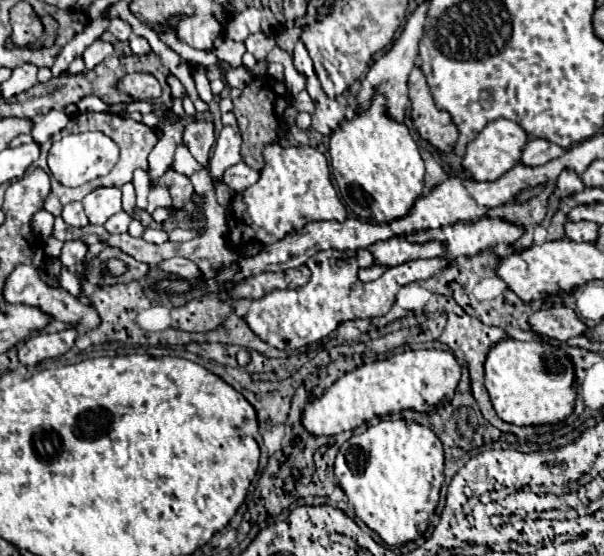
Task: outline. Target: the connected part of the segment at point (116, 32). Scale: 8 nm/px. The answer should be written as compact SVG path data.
M114 17L114 19L110 21L108 31L110 31L118 41L126 41L126 39L130 37L130 33L132 33L132 27L130 27L128 21L124 21L124 19L120 19L120 17Z

